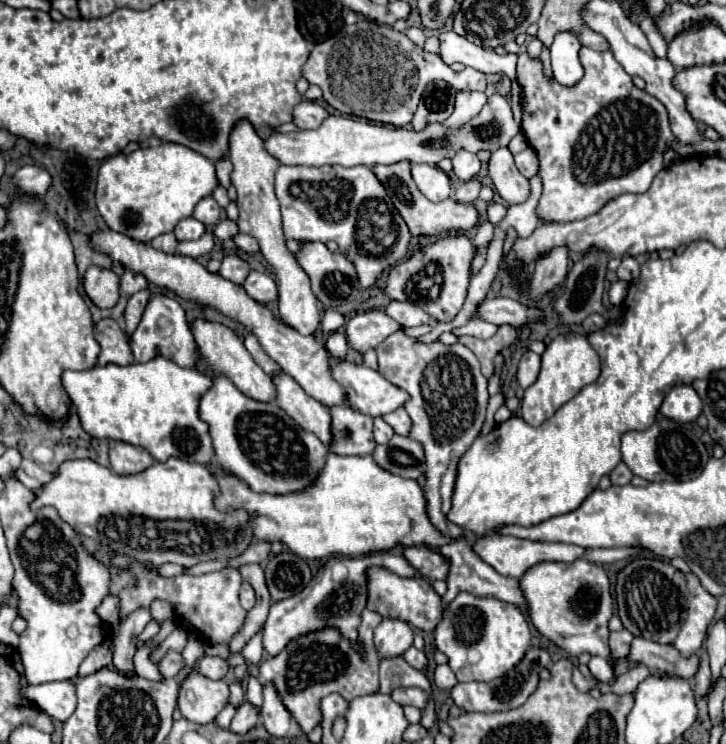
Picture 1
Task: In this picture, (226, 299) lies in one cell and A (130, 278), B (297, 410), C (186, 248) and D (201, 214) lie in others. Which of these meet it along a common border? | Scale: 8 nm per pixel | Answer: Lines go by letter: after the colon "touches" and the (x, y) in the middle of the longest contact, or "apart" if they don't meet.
A: touches (139, 273)
B: touches (304, 389)
C: touches (188, 255)
D: apart

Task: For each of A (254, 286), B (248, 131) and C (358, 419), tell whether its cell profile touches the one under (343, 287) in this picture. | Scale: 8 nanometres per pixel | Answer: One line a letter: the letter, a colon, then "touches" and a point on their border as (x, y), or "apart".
A: apart
B: touches (309, 281)
C: apart

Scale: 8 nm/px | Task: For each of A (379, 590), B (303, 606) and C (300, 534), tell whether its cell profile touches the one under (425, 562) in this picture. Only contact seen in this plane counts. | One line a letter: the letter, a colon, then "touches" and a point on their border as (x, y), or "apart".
A: touches (425, 577)
B: touches (410, 564)
C: touches (422, 545)

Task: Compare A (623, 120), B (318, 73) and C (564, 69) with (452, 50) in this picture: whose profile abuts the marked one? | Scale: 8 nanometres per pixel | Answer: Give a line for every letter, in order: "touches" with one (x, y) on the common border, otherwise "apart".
A: touches (515, 67)
B: touches (477, 70)
C: apart

